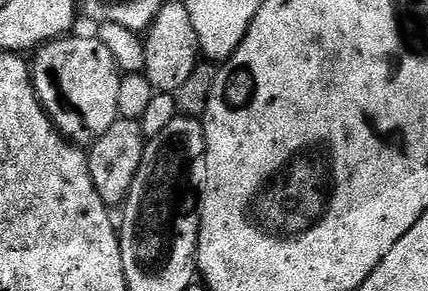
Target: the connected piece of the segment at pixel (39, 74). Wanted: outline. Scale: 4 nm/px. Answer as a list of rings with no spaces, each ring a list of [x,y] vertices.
[[[78,33],[68,37],[52,39],[49,43],[36,48],[31,59],[31,74],[33,76],[33,91],[41,108],[48,113],[54,128],[60,131],[70,143],[74,145],[92,145],[118,119],[119,109],[119,81],[122,73],[117,68],[115,57],[97,37],[84,39]]]

